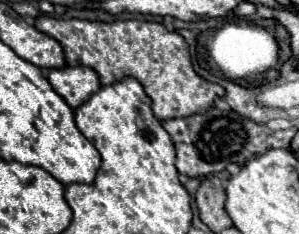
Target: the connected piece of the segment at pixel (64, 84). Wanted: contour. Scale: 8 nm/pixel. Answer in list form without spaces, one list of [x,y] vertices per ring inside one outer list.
[[[66,66],[50,70],[48,80],[70,108],[78,108],[80,104],[84,104],[102,86],[98,74],[88,66]]]

